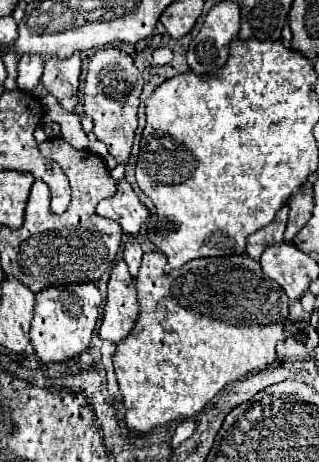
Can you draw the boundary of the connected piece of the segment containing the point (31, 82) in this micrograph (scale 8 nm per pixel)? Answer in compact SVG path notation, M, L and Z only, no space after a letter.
M23 55L19 63L17 87L21 91L33 91L41 83L43 65L45 65L45 59L41 59L39 55Z

